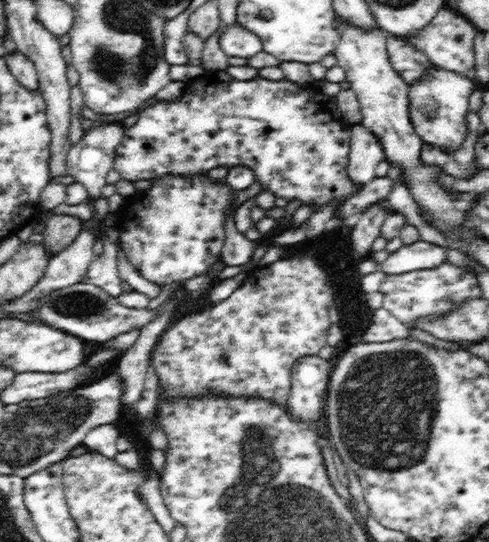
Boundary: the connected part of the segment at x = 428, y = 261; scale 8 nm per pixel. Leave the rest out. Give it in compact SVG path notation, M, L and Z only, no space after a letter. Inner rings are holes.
M419 239L389 254L382 263L381 270L387 274L400 274L418 269L435 269L445 261L447 261L445 248Z

